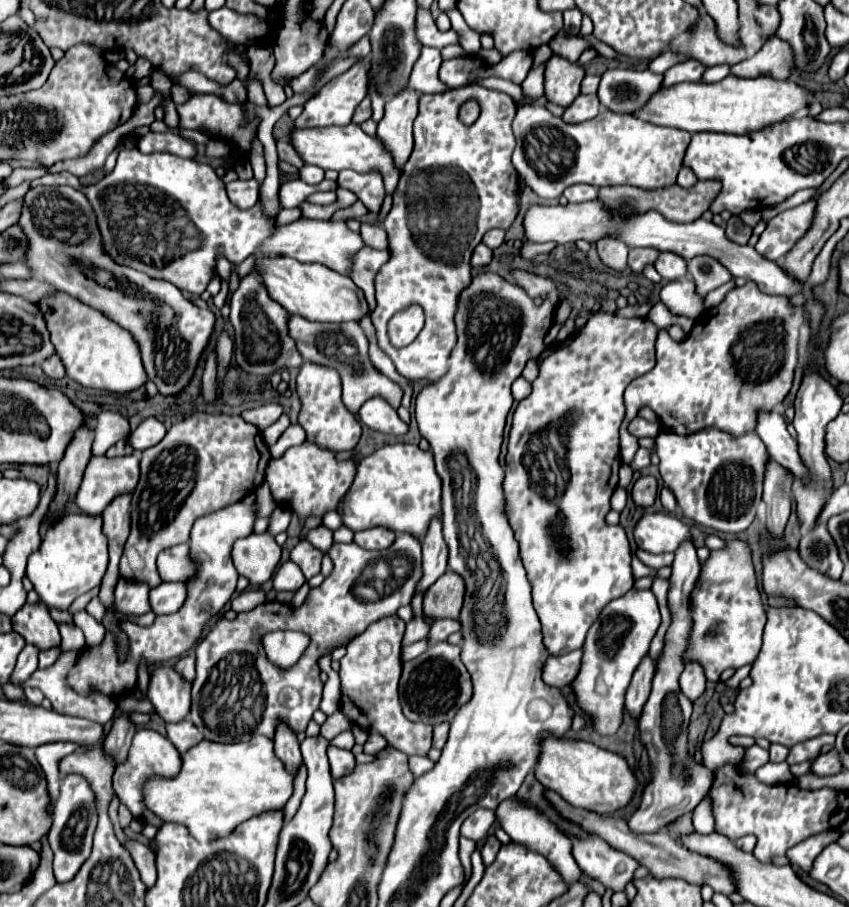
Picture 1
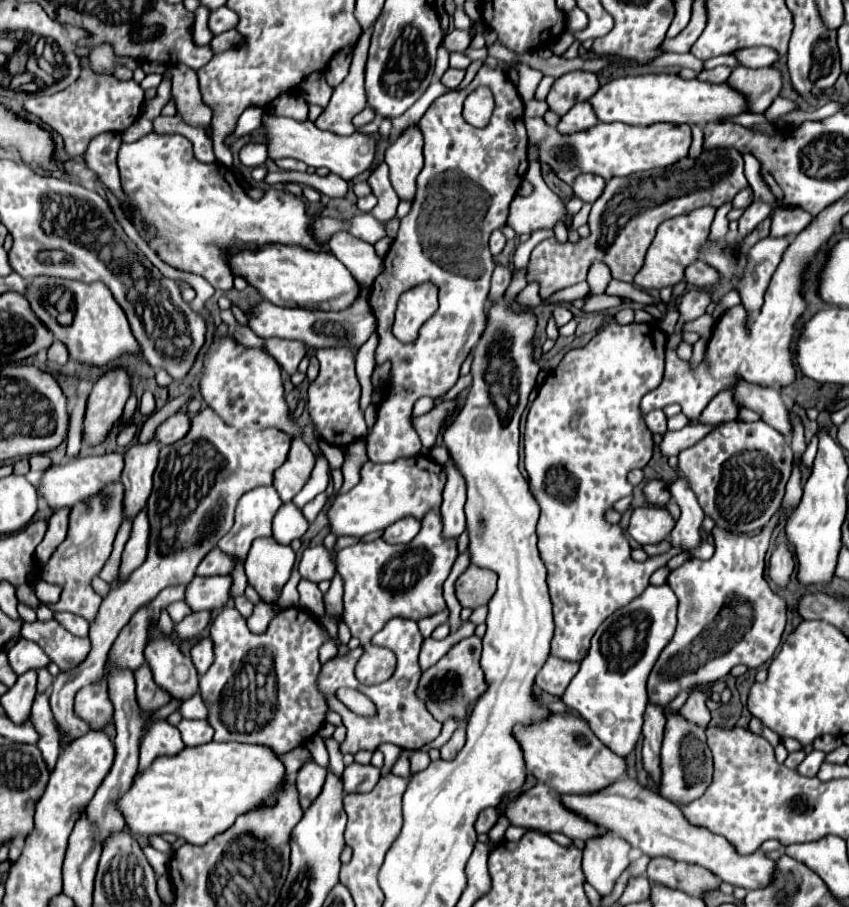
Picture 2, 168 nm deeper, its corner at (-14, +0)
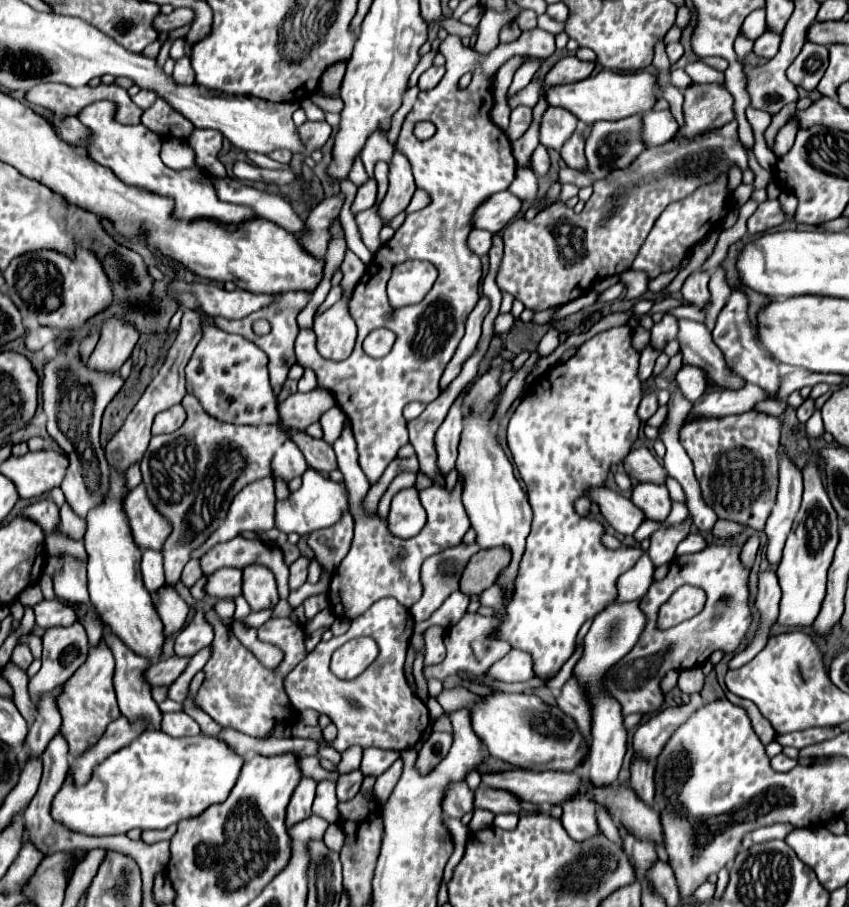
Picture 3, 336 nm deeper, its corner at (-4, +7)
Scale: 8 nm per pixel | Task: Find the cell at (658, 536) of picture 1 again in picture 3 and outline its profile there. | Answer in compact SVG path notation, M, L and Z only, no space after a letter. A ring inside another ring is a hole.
M609 487L591 491L589 497L591 497L591 501L595 501L599 505L601 513L609 521L609 525L623 535L633 535L645 521L645 515L641 515L641 509L635 507L631 503L631 499L623 497L617 491L611 491Z

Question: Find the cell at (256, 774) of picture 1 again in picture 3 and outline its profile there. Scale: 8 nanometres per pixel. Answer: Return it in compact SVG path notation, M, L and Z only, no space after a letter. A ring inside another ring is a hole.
M147 729L133 743L115 751L107 757L93 773L91 781L75 787L69 779L63 783L61 791L55 795L51 805L51 815L61 825L67 825L71 831L85 835L119 835L129 829L165 829L177 825L183 819L193 819L201 815L207 807L223 803L229 797L229 791L235 787L245 759L217 737L197 735L197 737L169 737L163 731Z

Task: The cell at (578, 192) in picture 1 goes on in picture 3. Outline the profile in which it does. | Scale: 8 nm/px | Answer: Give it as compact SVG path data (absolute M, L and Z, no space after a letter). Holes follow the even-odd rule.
M575 131L567 143L561 147L561 159L565 161L565 165L569 169L575 169L575 171L585 171L587 167L587 159L583 155L583 147L585 147L585 141L581 139L581 133Z

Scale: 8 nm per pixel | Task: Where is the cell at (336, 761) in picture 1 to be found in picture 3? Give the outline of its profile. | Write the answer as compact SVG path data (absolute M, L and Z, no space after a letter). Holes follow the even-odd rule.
M359 769L351 773L341 773L337 779L337 799L339 801L353 799L359 793L361 783L363 783L363 773Z

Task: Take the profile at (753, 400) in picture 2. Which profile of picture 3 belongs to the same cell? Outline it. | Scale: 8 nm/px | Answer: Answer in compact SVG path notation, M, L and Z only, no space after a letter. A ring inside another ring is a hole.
M679 319L679 335L677 335L683 351L683 359L689 365L697 365L709 373L709 377L723 389L739 391L745 385L745 379L729 371L721 349L713 343L711 331L703 323Z

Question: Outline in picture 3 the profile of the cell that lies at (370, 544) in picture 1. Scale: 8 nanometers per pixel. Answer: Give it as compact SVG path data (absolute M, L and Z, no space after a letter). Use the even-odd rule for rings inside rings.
M403 489L391 501L391 511L387 519L387 527L397 537L417 535L425 525L425 509L419 503L417 489Z

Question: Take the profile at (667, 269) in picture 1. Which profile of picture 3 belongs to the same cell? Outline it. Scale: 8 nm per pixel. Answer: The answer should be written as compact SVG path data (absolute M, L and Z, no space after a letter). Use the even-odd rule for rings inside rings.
M693 271L683 283L683 289L681 289L683 299L703 307L705 303L709 303L707 283L709 283L709 273L707 271Z

